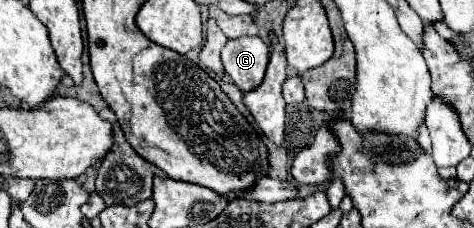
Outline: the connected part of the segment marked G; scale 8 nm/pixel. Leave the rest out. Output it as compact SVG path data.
M260 37L232 39L222 49L222 63L226 75L240 91L254 91L266 73L270 51Z

